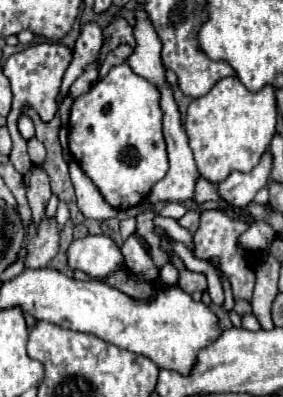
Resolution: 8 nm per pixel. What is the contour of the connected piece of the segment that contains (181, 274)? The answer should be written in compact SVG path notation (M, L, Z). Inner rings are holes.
M170 253L170 263L178 269L178 287L186 293L194 293L194 291L204 291L206 289L206 277L202 273L192 273L190 269L186 269L184 261L176 255Z

